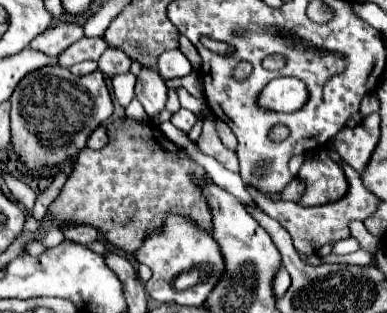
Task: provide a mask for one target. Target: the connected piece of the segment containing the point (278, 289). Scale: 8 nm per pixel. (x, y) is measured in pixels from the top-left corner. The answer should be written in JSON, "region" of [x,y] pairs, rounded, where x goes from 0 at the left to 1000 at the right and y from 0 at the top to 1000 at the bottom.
{"region":[[[724,853],[724,866],[713,872],[713,891],[708,891],[708,942],[713,949],[729,949],[749,917],[749,879],[734,853]]]}

